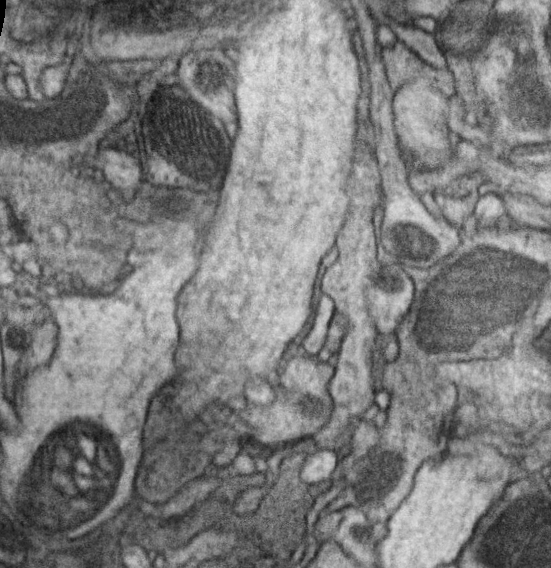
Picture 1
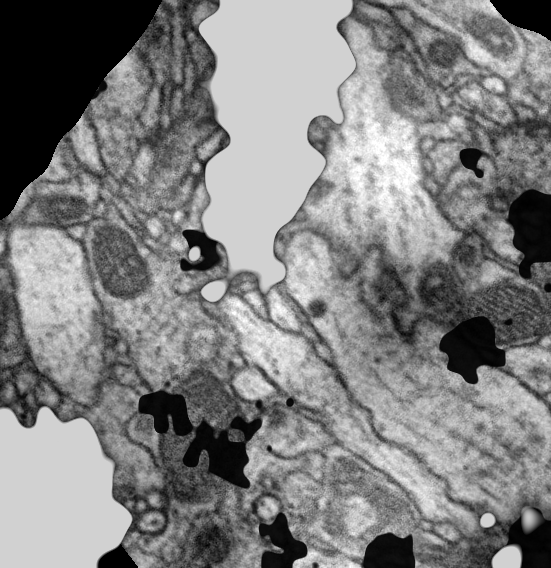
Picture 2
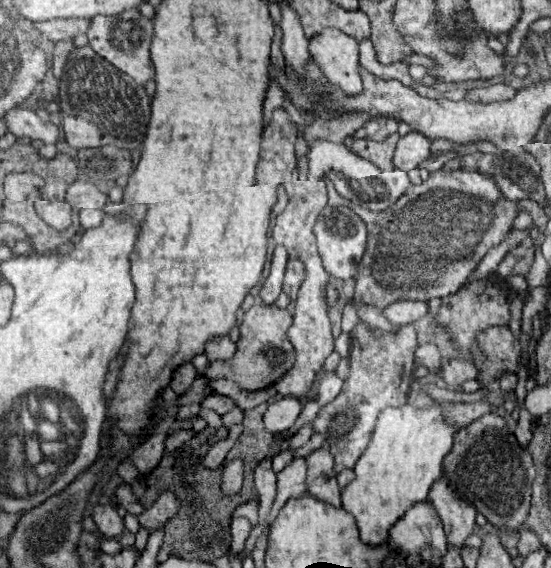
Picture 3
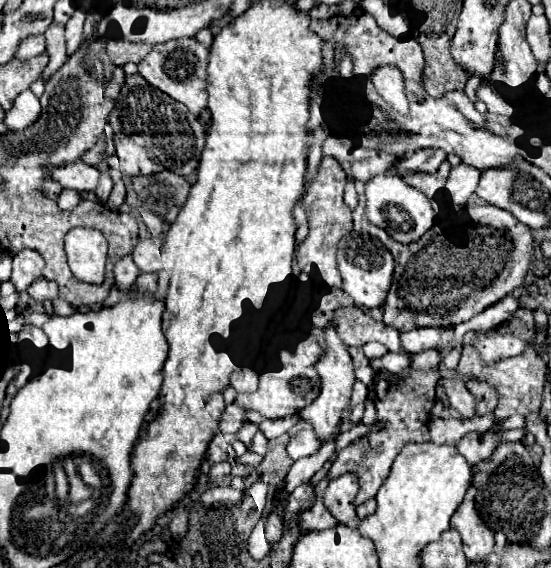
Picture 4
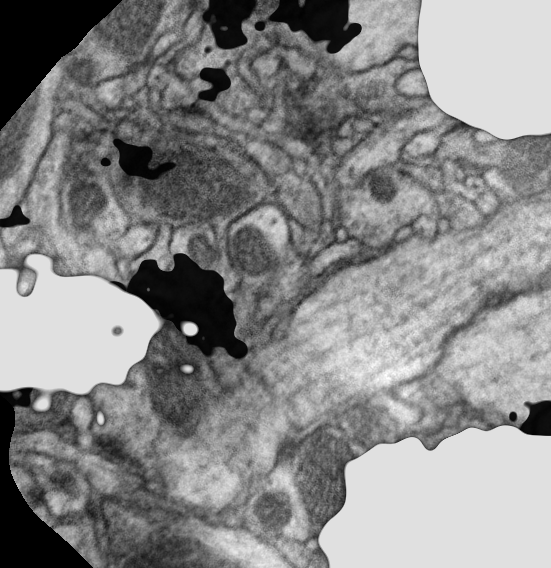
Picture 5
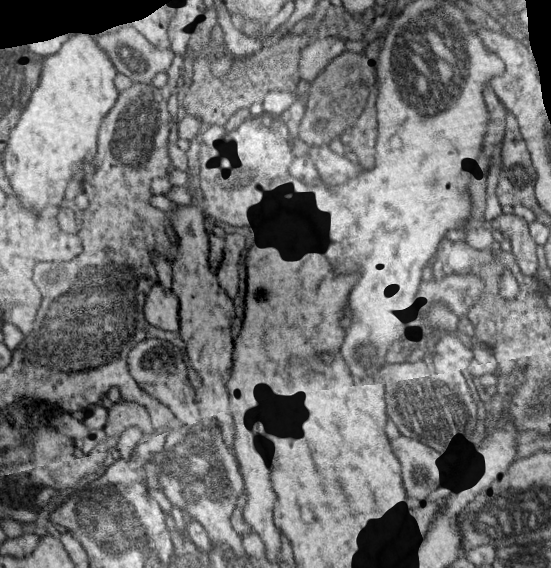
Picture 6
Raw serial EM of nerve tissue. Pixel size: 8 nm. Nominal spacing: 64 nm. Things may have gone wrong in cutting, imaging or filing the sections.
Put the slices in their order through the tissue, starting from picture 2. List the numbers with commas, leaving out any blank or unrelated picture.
2, 6, 1, 3, 4, 5

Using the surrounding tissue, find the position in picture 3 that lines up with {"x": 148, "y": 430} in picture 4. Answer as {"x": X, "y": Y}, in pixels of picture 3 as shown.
{"x": 115, "y": 372}

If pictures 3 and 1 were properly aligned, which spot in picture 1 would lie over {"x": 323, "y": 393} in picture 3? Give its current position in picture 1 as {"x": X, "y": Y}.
{"x": 361, "y": 448}

